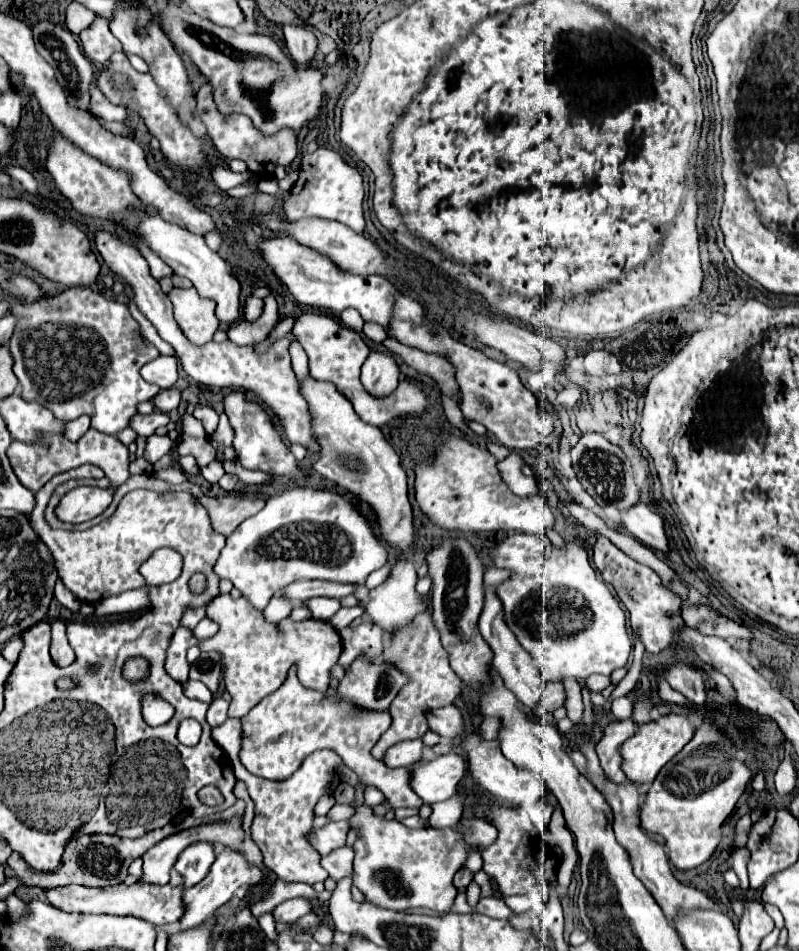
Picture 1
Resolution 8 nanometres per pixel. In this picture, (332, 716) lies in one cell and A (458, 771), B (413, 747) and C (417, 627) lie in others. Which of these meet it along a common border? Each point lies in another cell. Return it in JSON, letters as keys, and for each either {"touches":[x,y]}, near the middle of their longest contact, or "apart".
{"A":{"touches":[414,788]},"B":{"touches":[395,768]},"C":{"touches":[379,737]}}

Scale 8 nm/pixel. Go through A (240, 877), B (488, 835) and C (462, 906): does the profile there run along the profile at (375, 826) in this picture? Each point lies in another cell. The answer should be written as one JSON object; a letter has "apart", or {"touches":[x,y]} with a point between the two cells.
{"A":"apart","B":{"touches":[465,834]},"C":{"touches":[451,906]}}

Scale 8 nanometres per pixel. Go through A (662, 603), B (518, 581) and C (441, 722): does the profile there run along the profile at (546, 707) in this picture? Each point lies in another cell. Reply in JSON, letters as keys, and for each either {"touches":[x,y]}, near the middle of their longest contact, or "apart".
{"A":"apart","B":{"touches":[552,680]},"C":"apart"}

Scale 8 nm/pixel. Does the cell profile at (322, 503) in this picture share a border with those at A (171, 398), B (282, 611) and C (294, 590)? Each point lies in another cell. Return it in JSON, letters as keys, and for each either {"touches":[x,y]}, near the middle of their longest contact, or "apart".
{"A":"apart","B":{"touches":[270,599]},"C":{"touches":[320,579]}}

